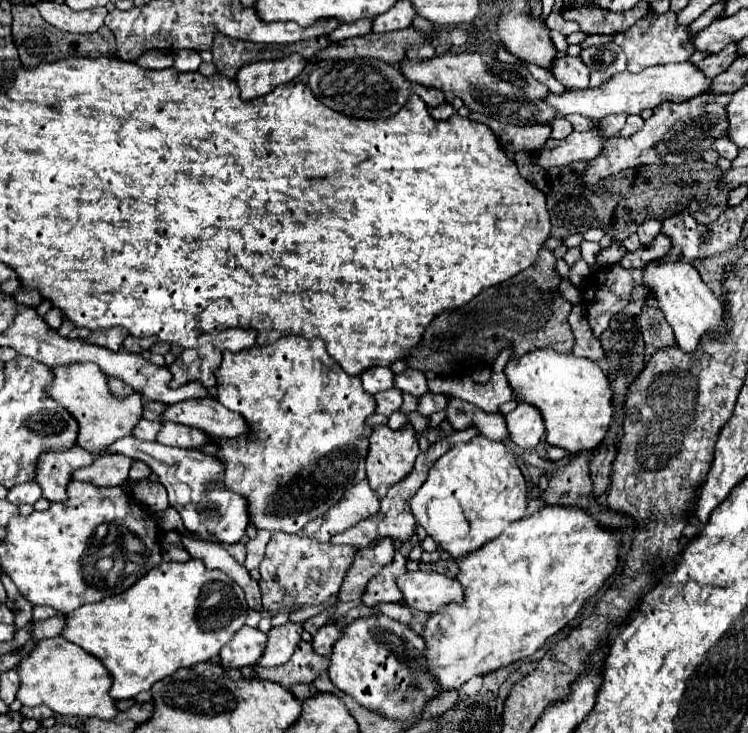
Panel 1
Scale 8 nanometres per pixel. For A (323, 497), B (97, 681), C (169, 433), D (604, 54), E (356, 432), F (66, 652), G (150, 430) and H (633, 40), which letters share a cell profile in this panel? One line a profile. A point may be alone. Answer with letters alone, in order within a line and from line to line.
A E
B F
C
D
G
H

